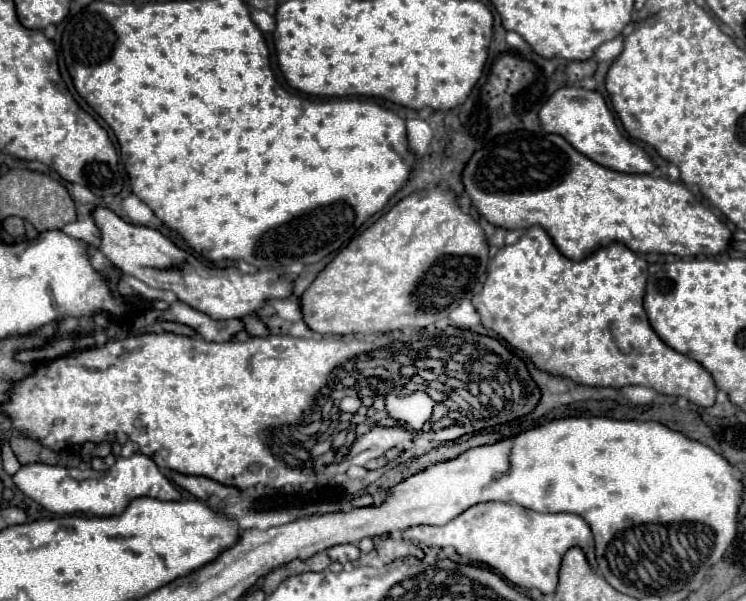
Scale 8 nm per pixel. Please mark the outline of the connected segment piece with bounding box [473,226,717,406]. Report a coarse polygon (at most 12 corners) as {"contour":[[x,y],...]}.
{"contour":[[541,226],[473,306],[537,370],[713,406],[643,310],[647,262],[573,262]]}

